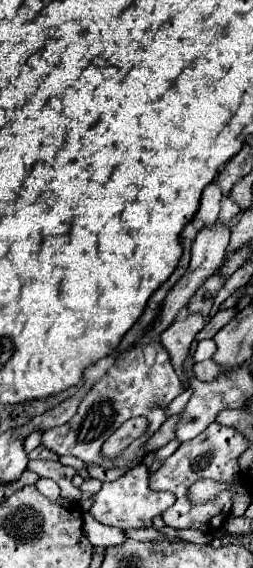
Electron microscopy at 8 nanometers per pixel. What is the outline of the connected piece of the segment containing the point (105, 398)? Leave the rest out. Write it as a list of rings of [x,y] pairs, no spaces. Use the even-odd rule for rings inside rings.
[[[151,342],[144,349],[142,343],[134,345],[130,351],[126,351],[110,369],[108,373],[94,383],[90,393],[82,399],[78,413],[66,423],[56,429],[48,429],[42,437],[42,445],[48,449],[54,449],[58,455],[72,455],[82,459],[84,463],[96,463],[104,469],[112,467],[122,467],[122,469],[132,469],[138,463],[114,463],[110,459],[104,459],[100,455],[102,443],[130,417],[146,417],[150,421],[150,427],[142,441],[146,443],[158,429],[160,425],[168,419],[166,407],[170,405],[172,399],[176,399],[180,393],[184,393],[182,381],[176,375],[168,351],[158,342]]]

